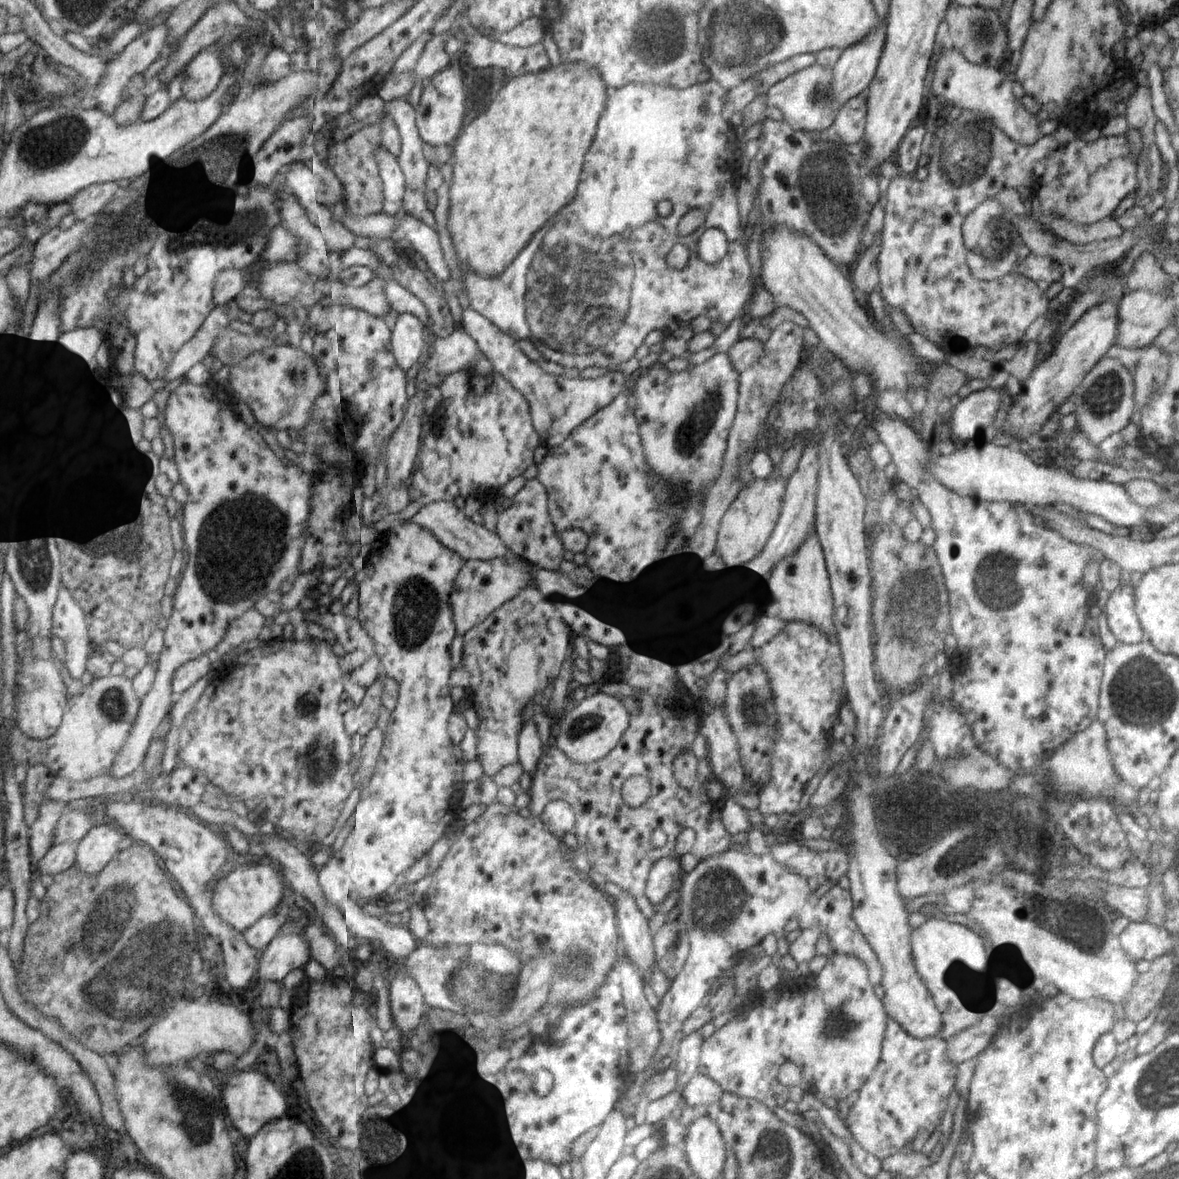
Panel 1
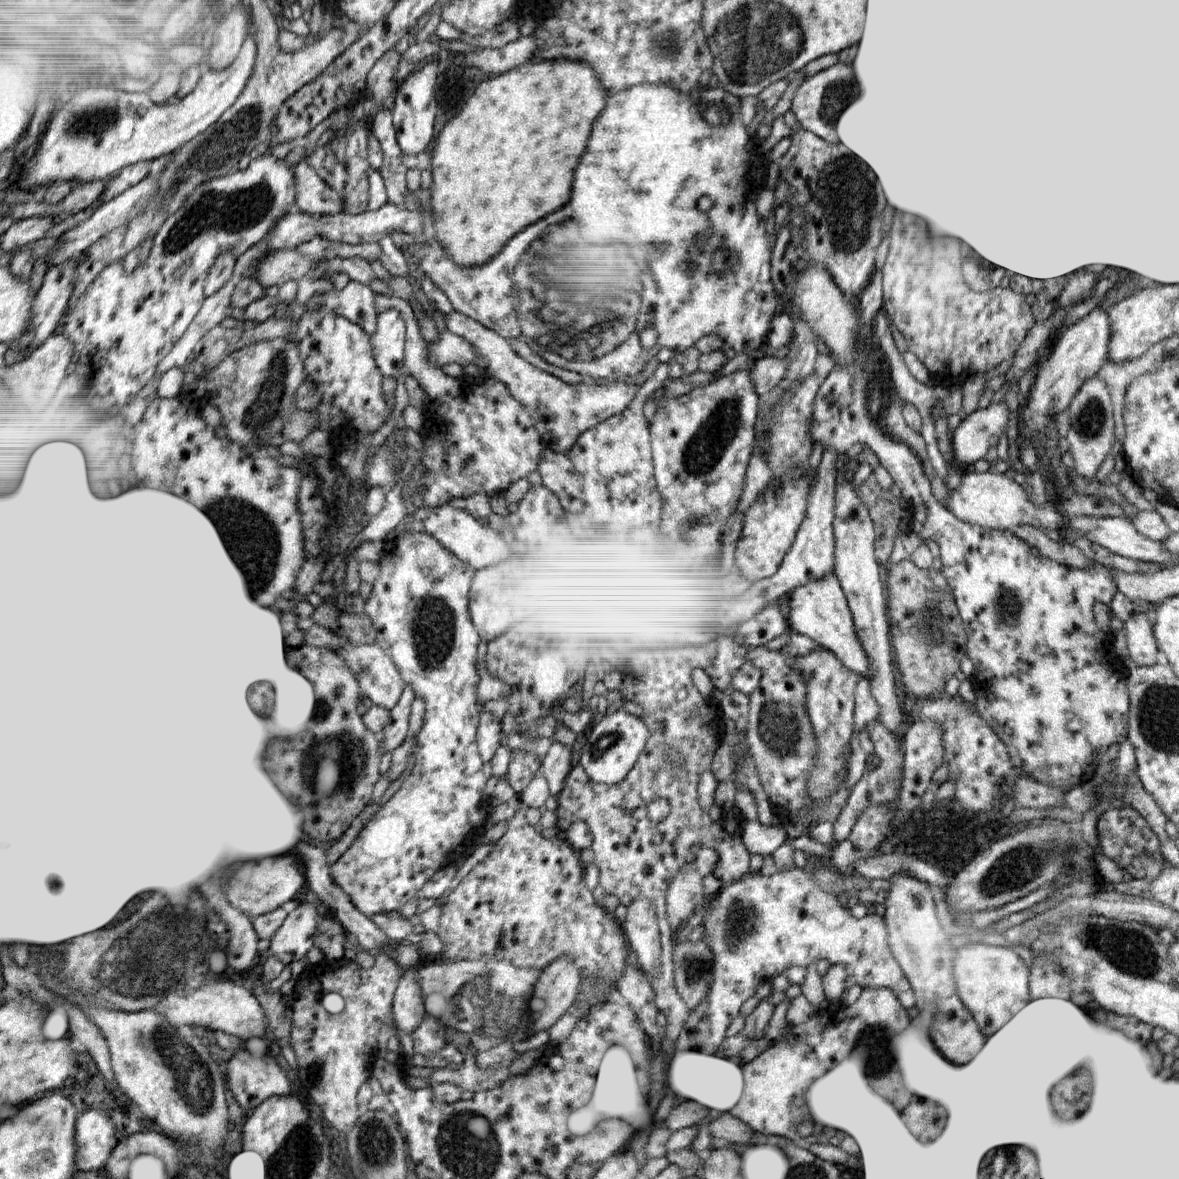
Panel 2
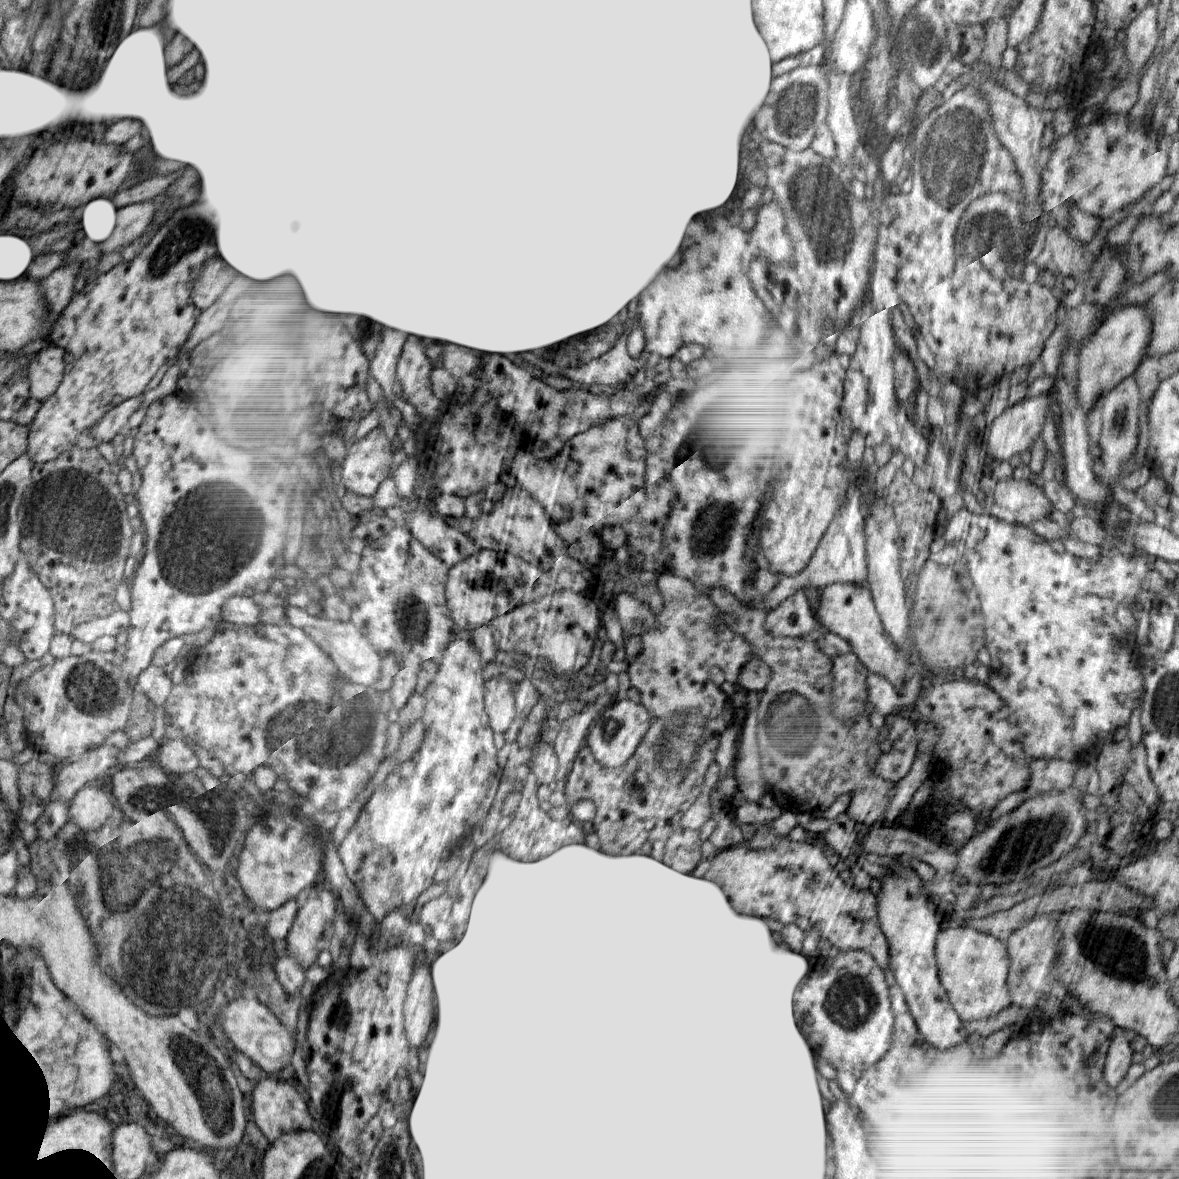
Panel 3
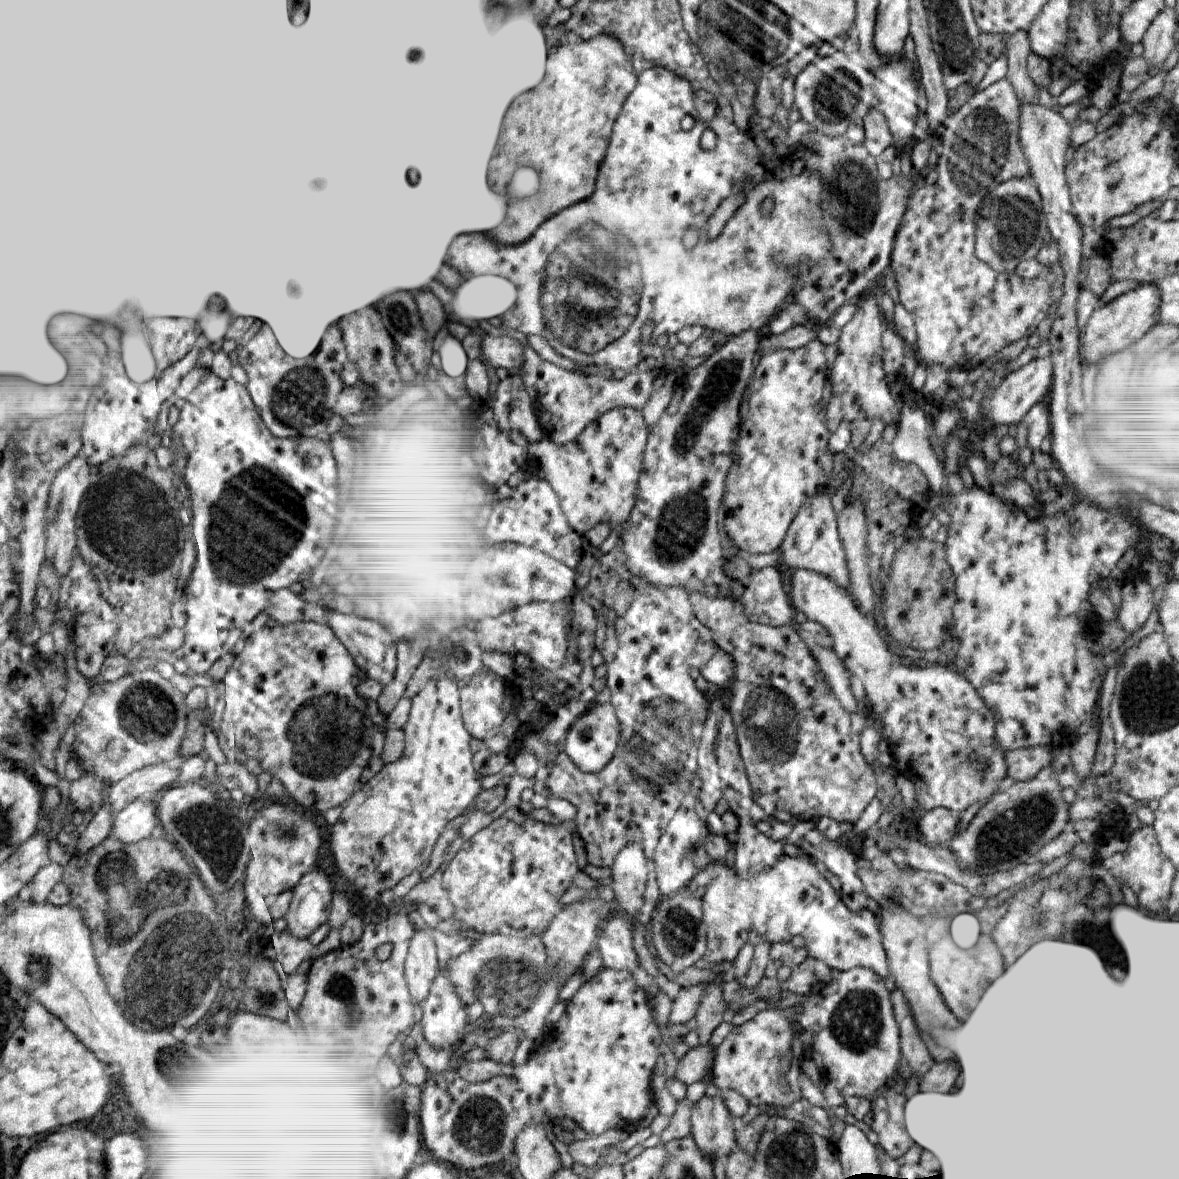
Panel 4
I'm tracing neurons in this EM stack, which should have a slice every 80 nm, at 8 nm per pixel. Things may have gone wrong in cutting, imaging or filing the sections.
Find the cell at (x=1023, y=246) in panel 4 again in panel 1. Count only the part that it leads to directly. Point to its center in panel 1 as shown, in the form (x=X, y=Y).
(x=992, y=245)

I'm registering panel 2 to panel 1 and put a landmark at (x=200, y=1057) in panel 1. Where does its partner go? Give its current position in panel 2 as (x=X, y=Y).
(x=197, y=1031)

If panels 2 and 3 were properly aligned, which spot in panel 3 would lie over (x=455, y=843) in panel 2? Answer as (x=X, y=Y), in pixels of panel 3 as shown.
(x=459, y=825)

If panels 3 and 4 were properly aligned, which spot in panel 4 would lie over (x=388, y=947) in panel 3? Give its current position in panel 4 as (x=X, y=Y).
(x=378, y=924)

